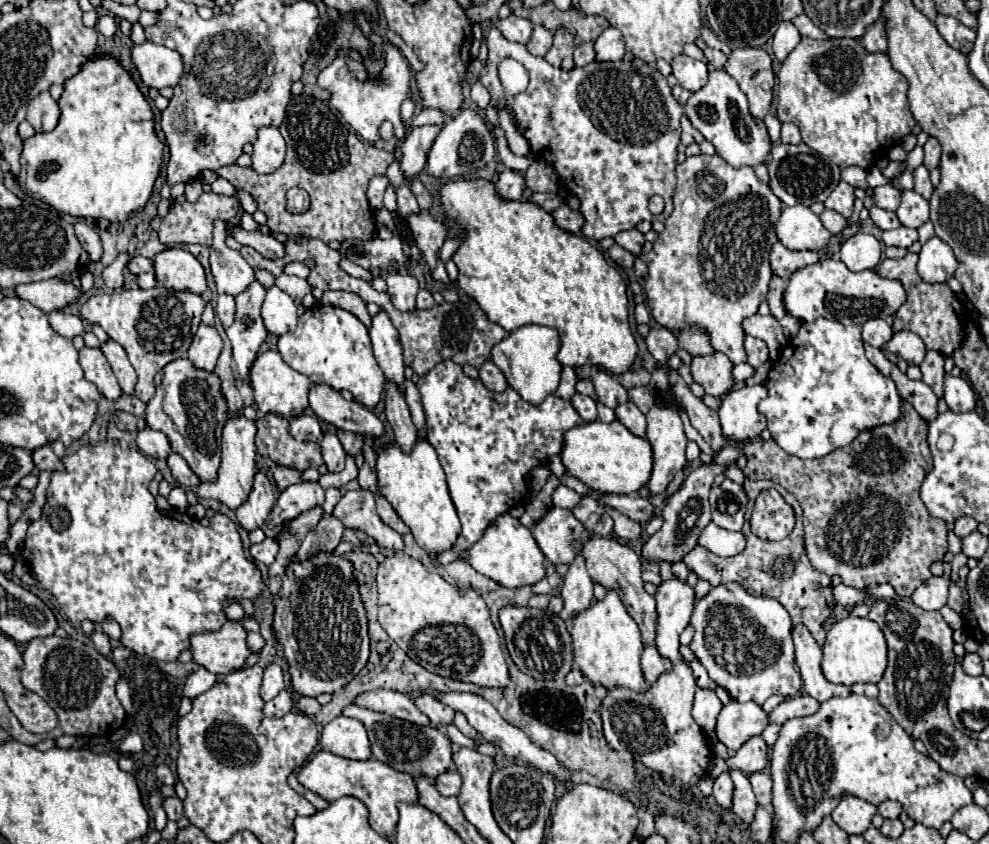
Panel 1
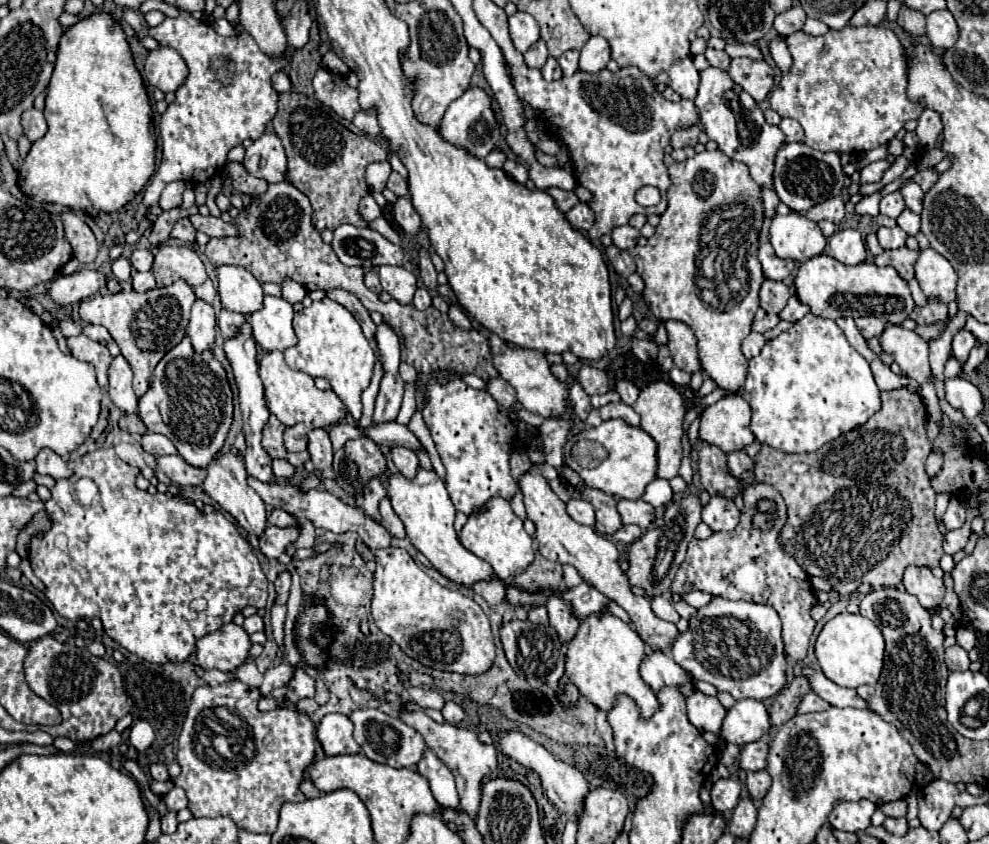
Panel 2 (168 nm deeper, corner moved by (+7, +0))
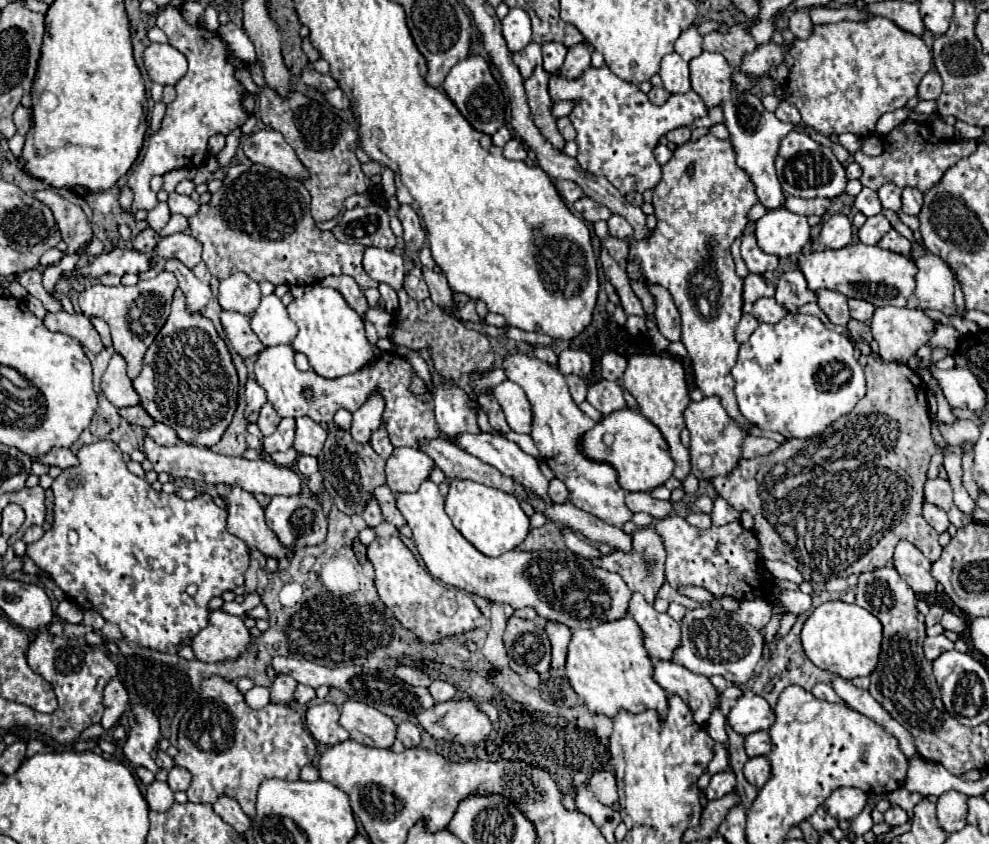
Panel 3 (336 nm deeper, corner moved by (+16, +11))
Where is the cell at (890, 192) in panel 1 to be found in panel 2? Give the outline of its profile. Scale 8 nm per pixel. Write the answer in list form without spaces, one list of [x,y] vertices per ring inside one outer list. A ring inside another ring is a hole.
[[[895,191],[895,193],[889,193],[881,199],[881,213],[887,215],[887,217],[893,217],[897,219],[905,209],[905,201],[901,199],[901,193]]]

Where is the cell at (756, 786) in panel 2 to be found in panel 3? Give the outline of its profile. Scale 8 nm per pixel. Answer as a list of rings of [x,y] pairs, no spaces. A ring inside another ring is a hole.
[[[766,756],[750,758],[750,760],[744,764],[744,776],[746,776],[746,780],[748,780],[752,786],[762,788],[762,786],[766,784],[766,780],[770,778],[768,758],[766,758]]]

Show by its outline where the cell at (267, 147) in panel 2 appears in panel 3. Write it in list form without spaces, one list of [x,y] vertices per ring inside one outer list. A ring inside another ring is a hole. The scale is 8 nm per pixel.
[[[266,128],[250,134],[242,142],[242,150],[246,158],[252,160],[254,164],[262,164],[284,176],[290,176],[296,180],[304,180],[308,176],[306,168],[300,164],[294,150],[286,144],[282,134],[276,130]]]

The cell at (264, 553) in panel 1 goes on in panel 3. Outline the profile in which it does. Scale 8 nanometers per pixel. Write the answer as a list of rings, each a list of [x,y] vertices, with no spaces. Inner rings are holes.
[[[308,486],[298,496],[272,496],[272,502],[266,508],[266,524],[284,546],[314,546],[320,544],[326,536],[324,510],[320,506],[320,500],[310,494]]]

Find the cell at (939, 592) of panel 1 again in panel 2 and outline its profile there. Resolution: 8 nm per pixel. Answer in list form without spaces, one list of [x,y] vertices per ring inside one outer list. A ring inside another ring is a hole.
[[[909,565],[903,575],[903,585],[905,585],[907,593],[915,595],[925,609],[939,607],[939,603],[945,595],[943,579],[937,579],[931,573],[931,569],[927,569],[927,567]]]

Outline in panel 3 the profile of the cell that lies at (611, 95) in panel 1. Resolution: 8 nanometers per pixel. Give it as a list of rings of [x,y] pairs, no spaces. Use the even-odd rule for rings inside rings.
[[[608,66],[588,68],[576,80],[560,76],[560,72],[550,76],[548,94],[552,102],[572,100],[576,106],[570,112],[570,120],[576,128],[578,144],[578,164],[596,176],[604,176],[620,192],[646,192],[654,190],[660,182],[662,168],[654,158],[654,146],[660,136],[674,128],[690,126],[696,118],[706,116],[708,108],[696,92],[672,94],[662,106],[656,106],[648,96],[632,82],[618,78]]]

